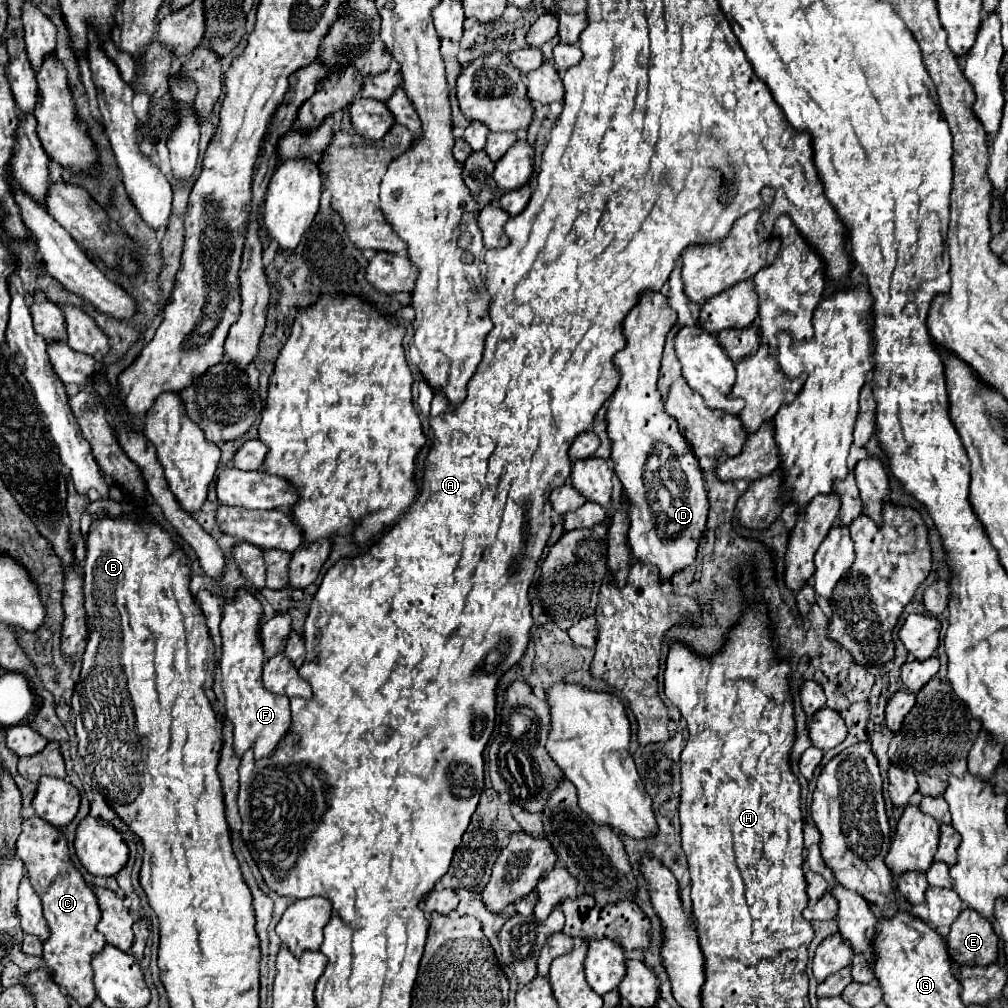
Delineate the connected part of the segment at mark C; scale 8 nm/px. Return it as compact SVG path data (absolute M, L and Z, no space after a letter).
M31 816L23 822L23 832L15 846L27 868L31 886L43 902L45 920L51 930L51 936L43 946L43 960L55 972L53 980L59 986L65 986L69 996L73 996L81 1006L89 1006L95 1000L91 958L105 946L105 936L97 932L97 922L101 918L97 898L71 862L65 834L55 826L47 824L39 816Z

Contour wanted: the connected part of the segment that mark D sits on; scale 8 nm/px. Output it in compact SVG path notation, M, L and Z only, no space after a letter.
M661 292L643 294L623 322L627 346L617 352L613 360L621 372L621 382L607 402L607 434L613 440L611 460L627 500L617 506L607 544L609 568L619 588L627 578L631 550L635 560L653 564L663 578L671 578L677 570L695 562L697 546L705 532L709 512L705 480L691 446L677 428L677 420L665 412L657 388L665 336L675 322L677 312L667 304L667 298Z

